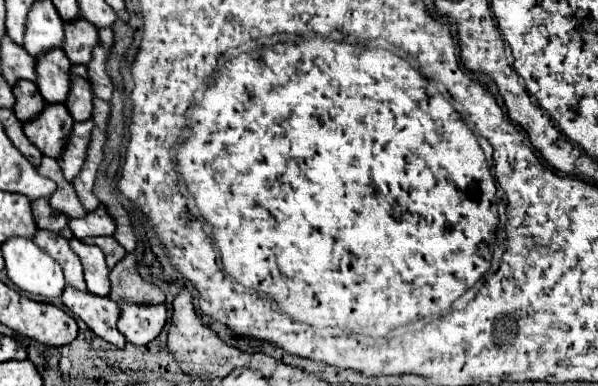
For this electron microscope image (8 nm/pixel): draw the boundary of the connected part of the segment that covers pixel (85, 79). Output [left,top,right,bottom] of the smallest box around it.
[65,64,95,122]

